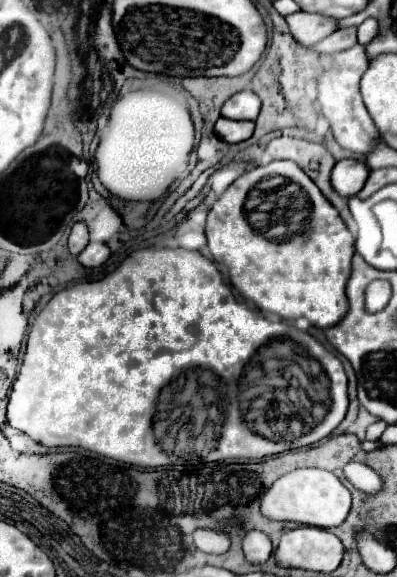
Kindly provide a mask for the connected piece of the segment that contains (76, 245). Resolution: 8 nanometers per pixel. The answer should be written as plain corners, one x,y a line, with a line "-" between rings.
76,223
74,227
72,227
72,233
70,233
70,237
68,237
68,249
70,249
70,253
76,257
86,245
88,245
88,227
86,227
86,223

